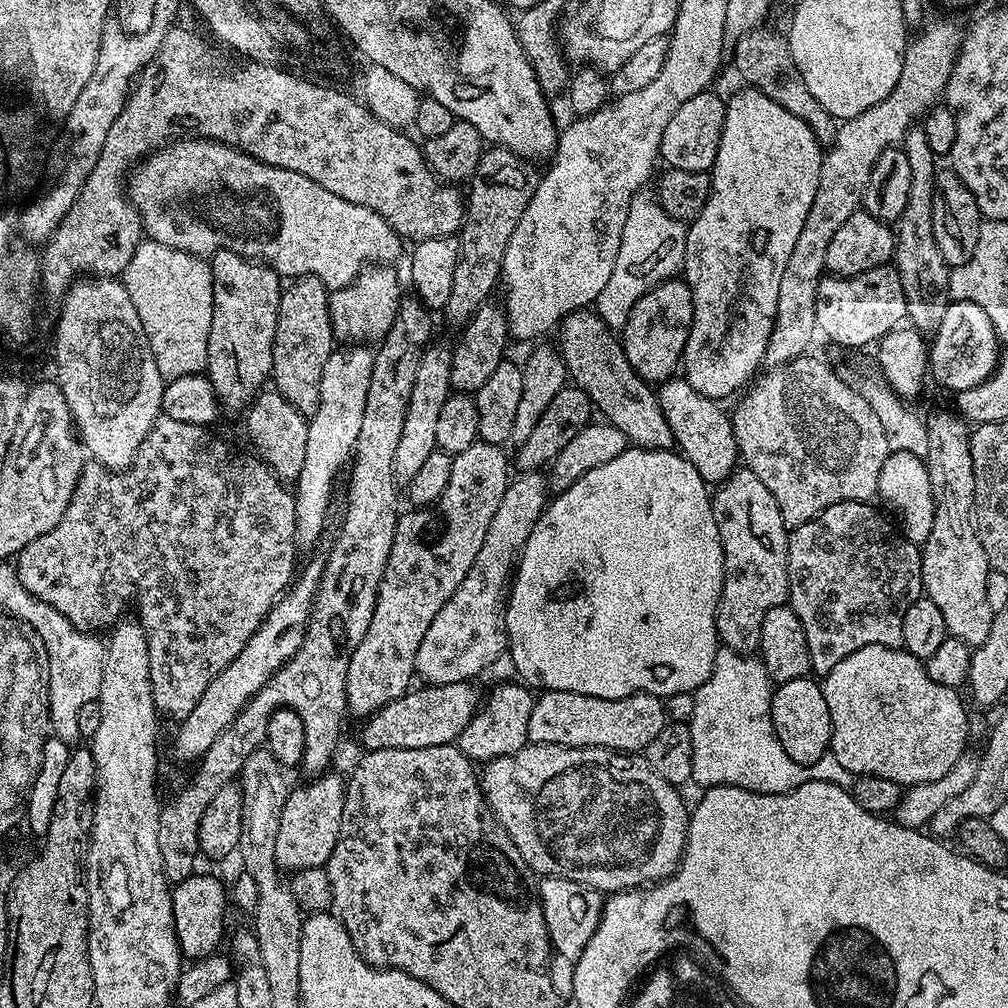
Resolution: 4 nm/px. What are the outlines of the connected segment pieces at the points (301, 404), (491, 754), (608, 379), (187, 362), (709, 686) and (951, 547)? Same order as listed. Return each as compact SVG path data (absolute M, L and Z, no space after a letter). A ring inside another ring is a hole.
M297 276L280 294L278 326L274 330L271 383L305 418L318 410L322 366L334 351L332 323L328 313L330 290L318 278Z
M515 683L500 684L489 696L487 693L480 707L476 709L474 718L470 718L466 730L462 730L458 747L460 753L469 760L473 762L497 760L499 756L514 754L530 743L528 731L534 696L523 683Z
M581 310L572 312L561 320L558 325L559 332L560 344L558 343L558 351L560 357L564 359L564 365L571 383L591 397L593 409L599 415L601 412L604 415L601 417L607 423L618 426L635 447L671 449L675 445L676 439L670 430L670 422L666 422L666 414L662 414L660 397L654 391L653 385L649 381L643 380L634 370L634 366L630 366L630 362L624 353L621 337L608 327L608 323L595 310Z
M141 239L130 266L126 266L122 283L142 318L142 330L148 335L152 347L152 357L158 362L158 370L168 380L177 380L183 376L195 376L208 367L208 335L212 317L212 266L207 259L191 256L182 250L162 246L162 242Z
M723 646L717 647L714 666L710 678L702 682L702 686L694 693L694 714L690 727L692 741L694 742L694 766L692 767L692 780L701 784L701 789L716 788L719 784L729 784L735 788L745 788L751 792L789 792L802 786L808 780L830 782L834 786L851 789L853 774L838 762L832 755L818 758L813 764L799 764L782 750L782 742L778 742L778 734L771 722L772 693L774 682L768 676L764 664L752 654L735 652Z
M936 412L932 417L927 417L928 455L926 463L930 474L930 486L934 494L934 526L930 526L930 538L922 545L921 561L923 589L927 599L938 606L943 614L949 635L959 638L968 647L975 648L981 645L990 634L995 613L987 601L986 578L989 577L991 568L986 550L982 547L981 539L976 533L974 513L974 458L970 450L972 433L970 425L959 412Z

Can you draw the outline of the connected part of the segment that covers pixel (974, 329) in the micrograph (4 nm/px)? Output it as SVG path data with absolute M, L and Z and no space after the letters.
M958 300L949 303L946 318L942 318L942 326L931 337L928 349L928 366L931 379L937 380L952 394L962 390L977 388L986 382L996 369L1000 360L1002 341L996 335L990 318L982 306L974 306L974 302Z

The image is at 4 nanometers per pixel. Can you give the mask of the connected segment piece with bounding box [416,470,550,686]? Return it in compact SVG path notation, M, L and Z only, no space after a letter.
M541 471L519 473L509 483L509 486L502 496L502 501L498 504L497 513L494 514L493 521L490 522L489 529L486 530L482 547L478 550L478 555L474 558L474 566L462 578L462 586L454 590L454 594L438 610L434 616L434 622L430 622L430 630L426 630L426 638L422 646L418 648L418 658L416 659L416 676L425 685L434 684L458 684L461 682L472 682L477 678L483 668L488 668L501 655L505 655L508 646L508 635L506 634L506 606L508 605L508 594L510 591L510 581L514 575L514 569L520 559L520 554L524 550L524 543L530 538L538 518L544 512L550 500L550 484Z

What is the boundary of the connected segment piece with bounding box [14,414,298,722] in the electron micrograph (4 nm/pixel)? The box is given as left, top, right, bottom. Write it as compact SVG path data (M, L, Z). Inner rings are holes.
M161 414L154 422L150 434L142 438L142 446L138 446L138 454L132 465L123 470L113 470L95 462L85 463L82 474L78 478L78 486L74 486L74 498L70 498L70 506L66 506L66 514L62 514L62 522L50 530L50 534L42 534L42 538L34 538L15 557L14 567L22 586L34 596L54 606L58 614L62 614L75 628L95 633L96 628L111 629L125 615L128 603L133 600L140 611L139 623L144 626L148 639L150 654L150 670L152 671L152 693L157 713L173 716L176 722L185 720L198 706L198 698L206 694L206 686L214 682L216 675L246 646L246 642L260 623L267 616L276 601L288 591L298 572L296 564L296 497L285 481L278 479L268 465L255 454L247 456L236 448L231 448L224 440L219 440L214 433L203 424L178 422L174 418Z

